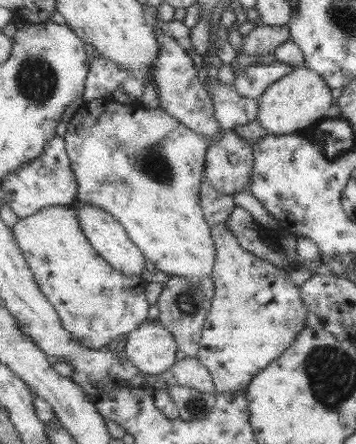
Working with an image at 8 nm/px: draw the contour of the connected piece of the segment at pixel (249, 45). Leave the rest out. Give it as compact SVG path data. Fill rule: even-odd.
M259 24L247 36L243 37L241 52L249 56L253 54L272 54L276 48L291 40L290 28Z

